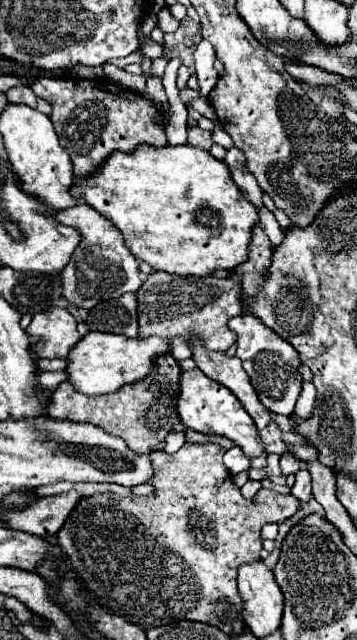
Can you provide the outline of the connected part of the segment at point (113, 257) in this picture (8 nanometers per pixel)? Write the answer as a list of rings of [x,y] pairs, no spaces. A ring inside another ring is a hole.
[[[39,200],[39,204],[45,206],[47,214],[51,214],[57,222],[61,222],[65,226],[71,226],[77,232],[81,232],[81,242],[75,248],[69,264],[61,272],[63,298],[69,304],[73,304],[75,308],[89,310],[103,300],[123,296],[125,292],[135,294],[141,288],[143,274],[139,270],[139,262],[125,248],[123,236],[115,226],[111,226],[111,220],[107,220],[99,212],[95,212],[95,208],[91,208],[89,204],[75,204],[71,208],[63,208],[63,210],[55,210],[41,200]]]

